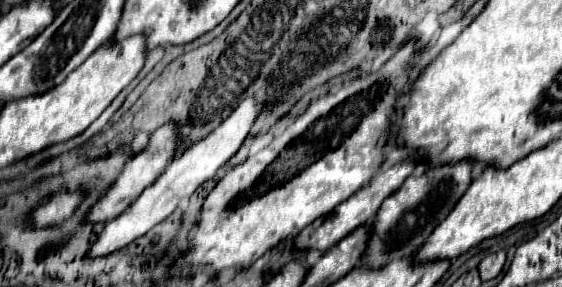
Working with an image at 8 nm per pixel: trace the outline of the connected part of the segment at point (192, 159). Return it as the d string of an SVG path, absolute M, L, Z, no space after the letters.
M244 99L238 109L216 129L212 131L212 135L208 135L204 141L192 145L188 151L184 151L178 159L174 159L166 171L150 185L144 189L144 193L124 211L120 213L116 219L112 219L110 223L104 225L102 233L96 237L96 241L92 243L92 247L86 253L86 261L94 261L100 257L108 257L124 247L128 247L130 243L134 243L138 237L146 235L154 225L158 225L160 221L164 221L178 205L182 205L204 181L212 179L216 175L216 171L242 147L248 129L252 127L252 123L256 121L258 115L258 107L254 99Z

